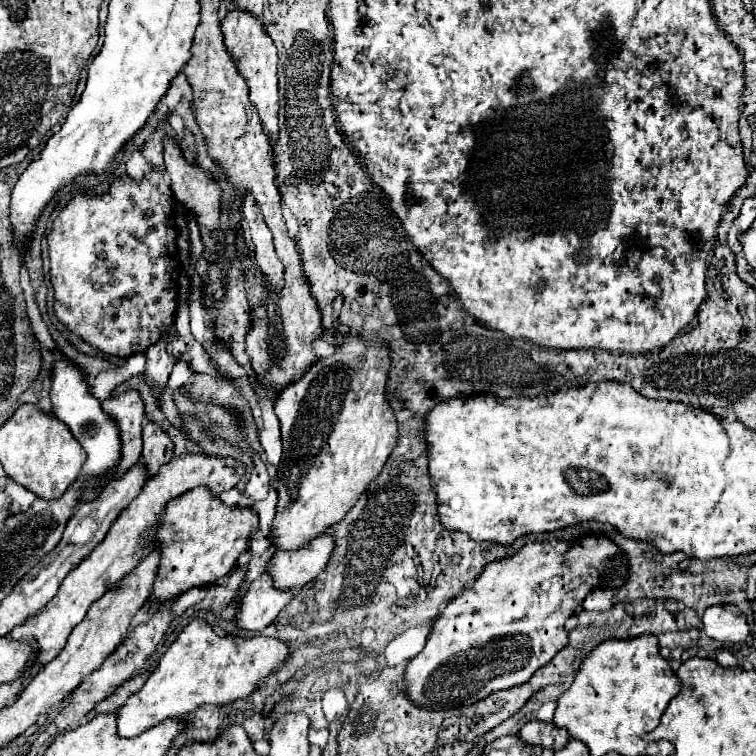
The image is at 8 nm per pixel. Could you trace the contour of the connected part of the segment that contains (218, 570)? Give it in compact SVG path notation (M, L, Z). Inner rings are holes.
M193 488L191 492L177 496L167 504L163 524L155 534L155 540L163 548L163 556L149 600L165 602L189 588L215 584L235 568L239 554L249 550L251 532L257 528L259 516L253 508L227 506L219 496L207 492L207 488Z

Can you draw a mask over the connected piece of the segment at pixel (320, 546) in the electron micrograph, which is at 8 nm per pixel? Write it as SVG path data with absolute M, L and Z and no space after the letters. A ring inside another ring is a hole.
M323 534L297 552L275 552L269 562L267 572L273 576L275 588L303 588L307 582L315 580L319 572L329 564L331 552L335 548L333 536Z

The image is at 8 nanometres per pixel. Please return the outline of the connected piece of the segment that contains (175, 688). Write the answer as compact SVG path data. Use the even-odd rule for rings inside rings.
M195 618L179 632L177 640L161 656L145 686L119 708L119 734L133 738L165 718L185 716L203 704L229 704L233 700L247 698L255 692L261 680L265 680L265 676L275 674L289 658L291 650L281 640L267 636L219 636L207 620Z

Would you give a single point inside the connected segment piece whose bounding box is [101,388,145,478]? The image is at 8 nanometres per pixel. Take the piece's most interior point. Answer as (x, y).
(127, 408)

